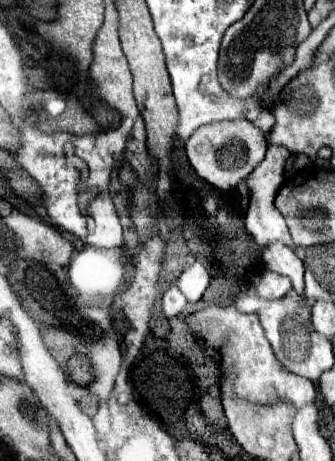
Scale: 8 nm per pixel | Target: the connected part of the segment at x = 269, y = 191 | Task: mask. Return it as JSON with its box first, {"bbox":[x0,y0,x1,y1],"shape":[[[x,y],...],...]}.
{"bbox":[245,145,293,247],"shape":[[[269,145],[267,149],[267,155],[265,159],[257,165],[257,169],[247,177],[249,181],[249,187],[253,191],[251,195],[251,201],[249,201],[249,207],[247,207],[247,213],[245,213],[245,227],[247,231],[251,233],[251,237],[261,245],[261,247],[267,247],[269,243],[273,241],[283,241],[287,243],[289,247],[293,247],[291,243],[291,237],[289,237],[289,229],[287,229],[287,223],[283,219],[283,215],[275,209],[273,205],[273,199],[283,183],[283,167],[285,167],[285,159],[289,157],[289,151],[285,147],[277,147],[277,145]]]}

